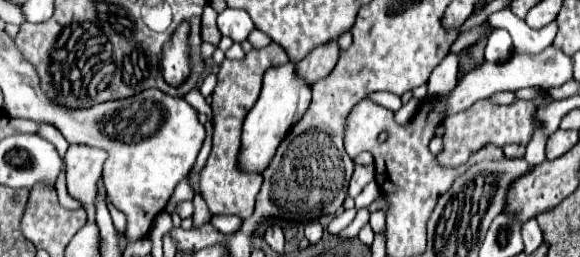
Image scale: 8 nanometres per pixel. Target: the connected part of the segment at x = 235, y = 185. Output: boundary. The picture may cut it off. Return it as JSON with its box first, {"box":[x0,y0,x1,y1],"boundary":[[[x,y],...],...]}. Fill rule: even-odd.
{"box":[200,43,290,219],"boundary":[[[270,43],[264,49],[252,49],[242,61],[226,59],[218,71],[218,85],[212,95],[212,109],[214,109],[214,139],[212,151],[206,161],[206,167],[200,173],[200,195],[206,201],[212,215],[238,215],[242,219],[254,213],[256,197],[262,187],[262,175],[256,173],[242,173],[238,167],[238,151],[240,151],[240,131],[242,121],[250,107],[256,103],[262,77],[270,67],[286,65],[290,59],[286,51],[278,43]]]}

